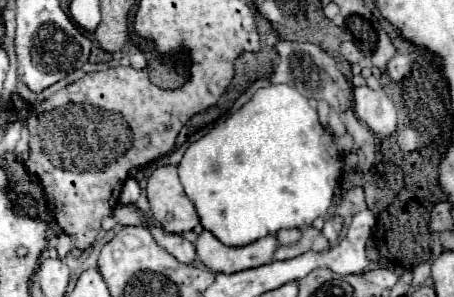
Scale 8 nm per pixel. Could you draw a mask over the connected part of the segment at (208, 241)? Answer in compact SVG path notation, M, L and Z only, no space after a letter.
M204 230L196 240L196 254L202 260L202 264L206 264L214 272L224 274L234 274L240 270L270 264L276 248L276 236L266 236L258 242L252 242L250 246L240 248L232 248L218 242L218 238L214 238L214 234L210 234L208 230Z

